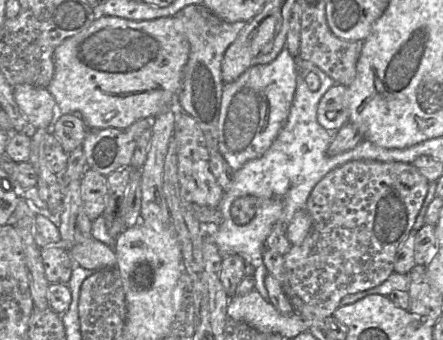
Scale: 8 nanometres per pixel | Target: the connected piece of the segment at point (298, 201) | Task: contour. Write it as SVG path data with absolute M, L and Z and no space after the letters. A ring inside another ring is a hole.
M298 72L297 85L288 118L270 148L259 158L249 160L234 172L231 187L224 191L218 209L223 221L218 225L212 238L222 258L238 254L246 263L256 267L254 274L255 289L267 300L269 295L265 287L268 275L263 261L265 240L274 224L279 221L290 223L298 210L306 209L307 200L317 183L331 170L353 160L371 160L367 148L357 148L341 156L324 155L330 144L330 135L335 139L338 130L325 129L317 119L318 106L322 95L322 85L316 91L310 90L305 77ZM246 195L259 197L260 202L252 220L238 225L231 216L234 200Z

